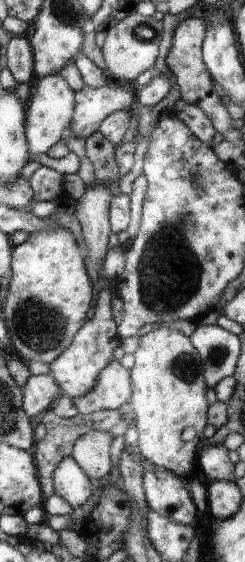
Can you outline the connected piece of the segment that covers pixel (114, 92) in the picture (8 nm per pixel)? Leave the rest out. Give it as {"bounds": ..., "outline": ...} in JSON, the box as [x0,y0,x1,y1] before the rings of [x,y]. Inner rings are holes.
{"bounds":[69,82,134,138],"outline":[[[110,82],[102,88],[84,85],[75,91],[75,106],[69,130],[78,138],[88,138],[98,131],[102,120],[114,112],[130,110],[134,102],[133,87]]]}

